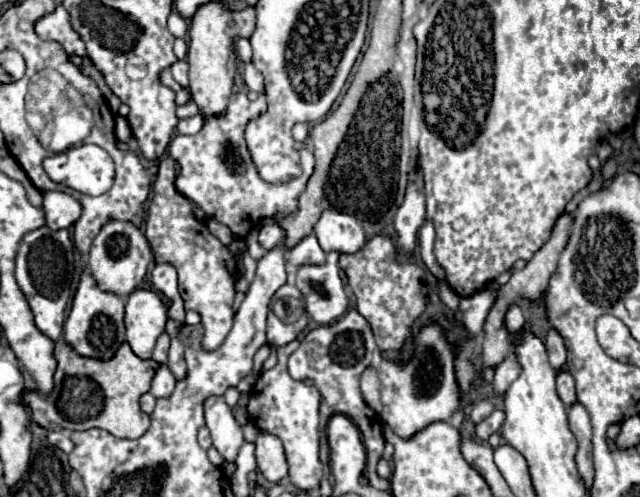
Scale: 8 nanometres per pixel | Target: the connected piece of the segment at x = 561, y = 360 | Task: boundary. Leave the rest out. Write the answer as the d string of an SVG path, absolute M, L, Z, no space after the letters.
M550 329L544 345L546 345L548 357L550 357L550 365L554 369L562 369L564 363L566 363L566 347L564 347L564 341L562 341L560 333L556 329Z

